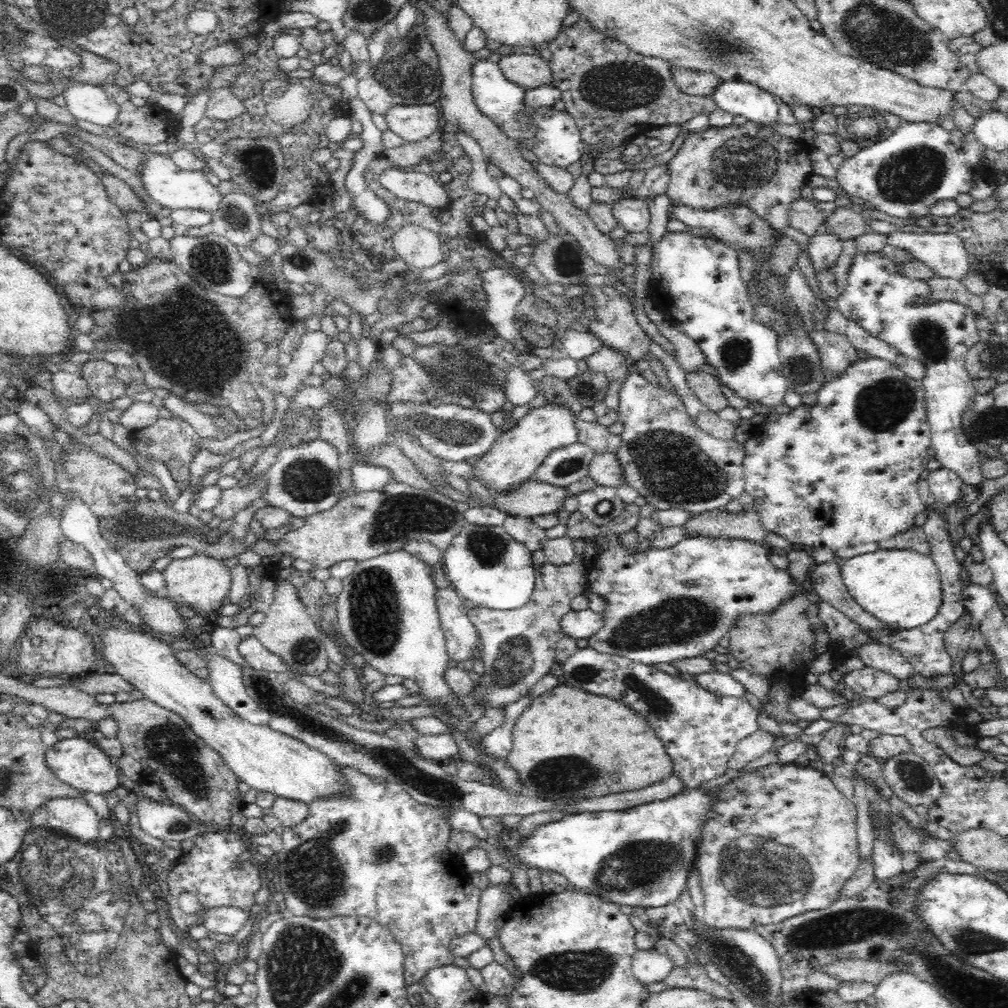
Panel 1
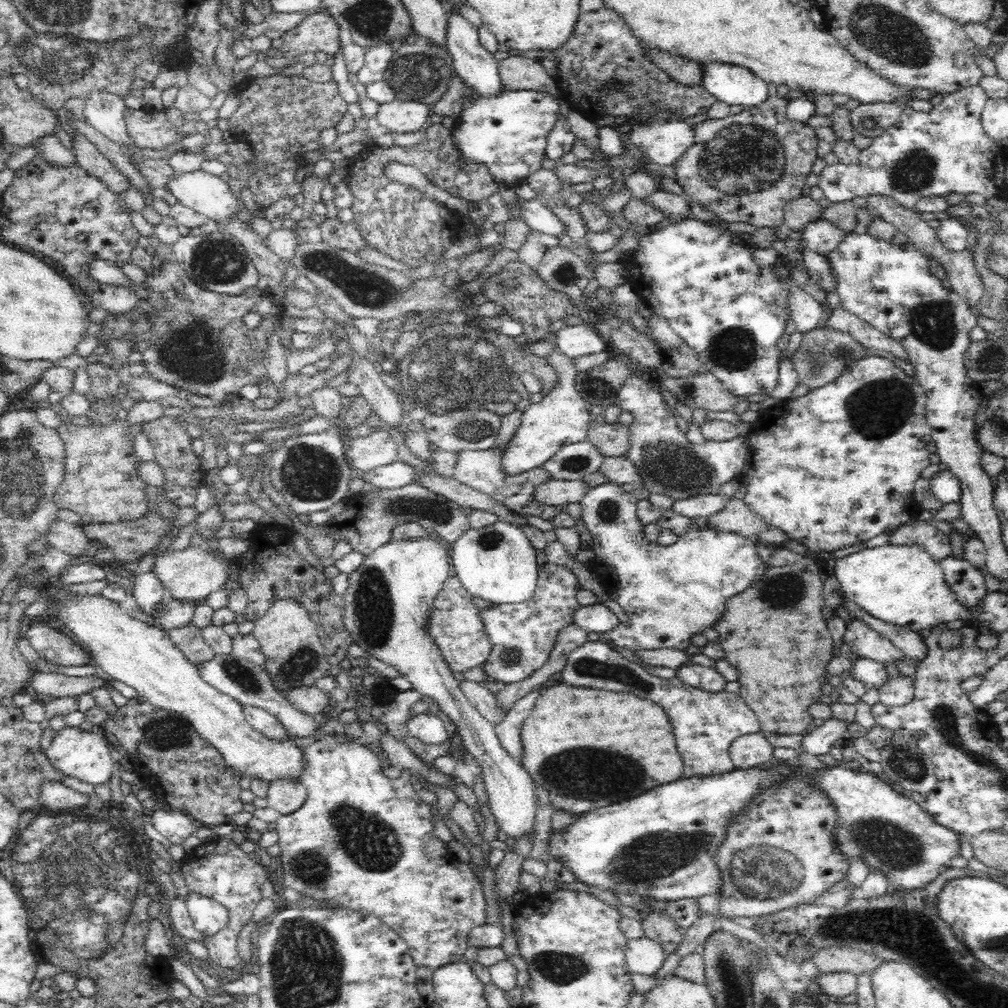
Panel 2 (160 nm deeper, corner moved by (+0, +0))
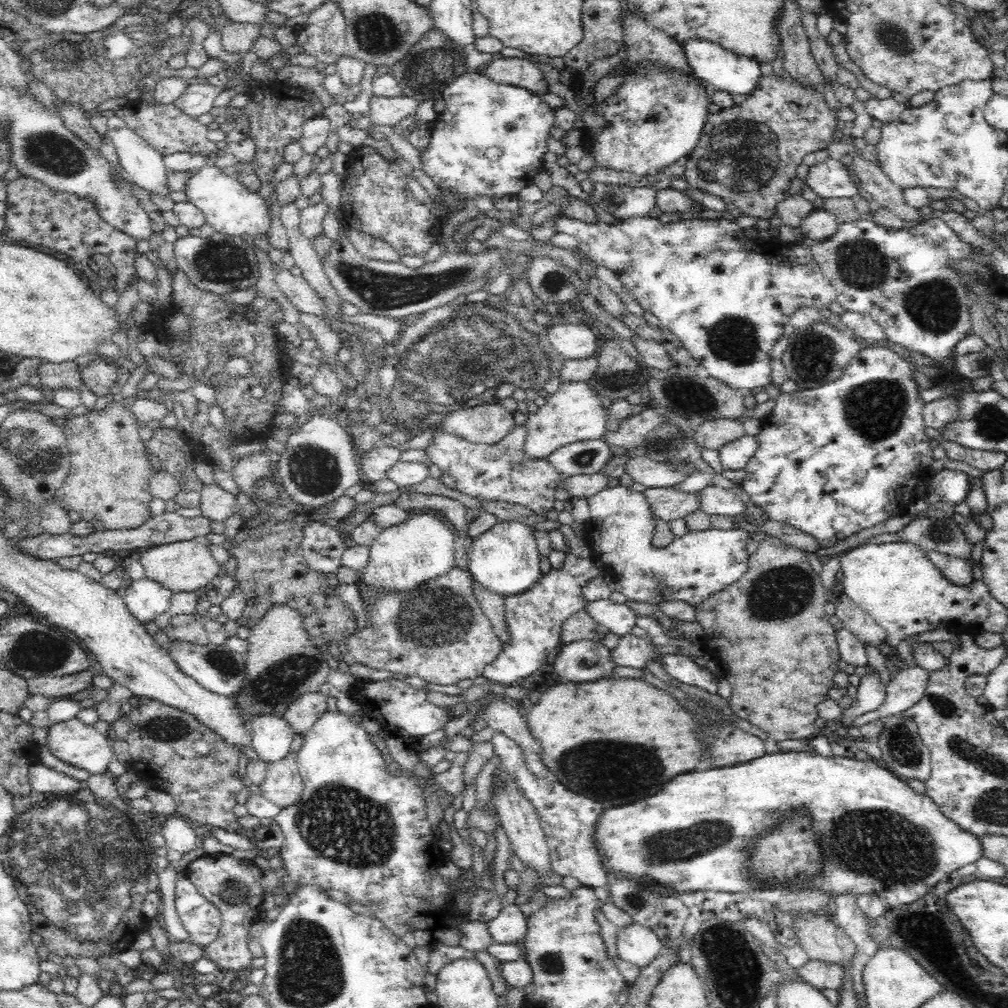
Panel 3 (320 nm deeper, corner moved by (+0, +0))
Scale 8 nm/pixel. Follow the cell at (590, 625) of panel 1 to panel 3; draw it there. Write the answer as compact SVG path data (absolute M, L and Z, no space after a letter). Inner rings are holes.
M611 599L587 602L585 605L588 615L596 621L596 624L603 624L609 632L618 636L626 636L636 626L636 612L624 604L616 603Z

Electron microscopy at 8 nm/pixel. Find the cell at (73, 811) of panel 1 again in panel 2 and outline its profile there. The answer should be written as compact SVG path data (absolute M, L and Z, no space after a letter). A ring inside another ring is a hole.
M44 782L40 792L40 803L42 808L52 810L52 813L63 813L87 807L90 805L90 798L61 782Z

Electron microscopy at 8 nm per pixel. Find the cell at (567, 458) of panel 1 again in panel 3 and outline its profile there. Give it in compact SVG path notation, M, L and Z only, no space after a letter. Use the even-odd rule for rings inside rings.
M604 439L576 441L561 446L555 451L548 456L547 460L556 465L562 479L600 473L613 456Z

